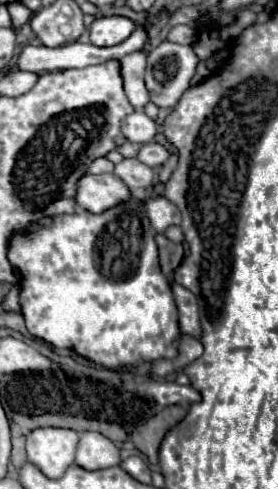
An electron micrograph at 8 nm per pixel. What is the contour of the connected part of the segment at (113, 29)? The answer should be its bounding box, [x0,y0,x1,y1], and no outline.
[91,17,135,47]

